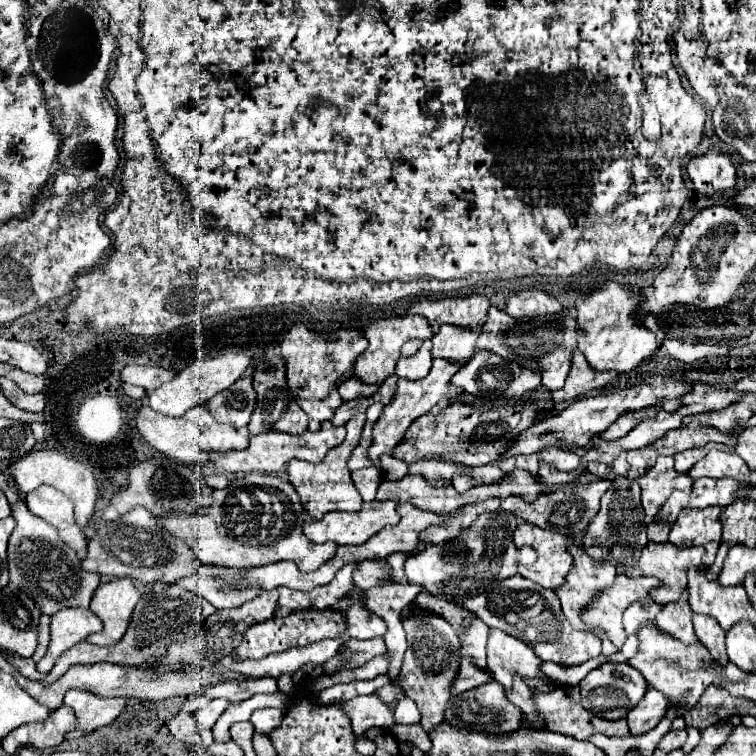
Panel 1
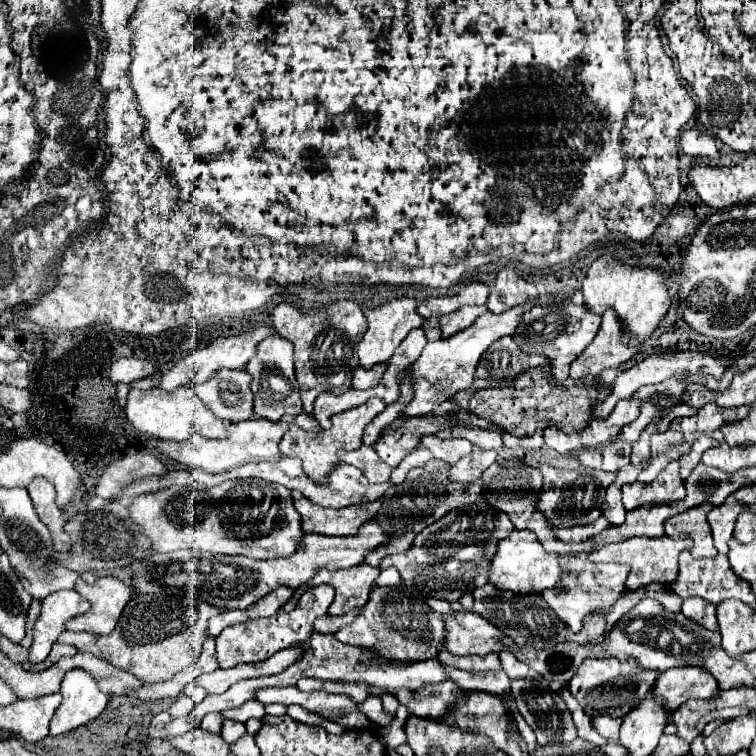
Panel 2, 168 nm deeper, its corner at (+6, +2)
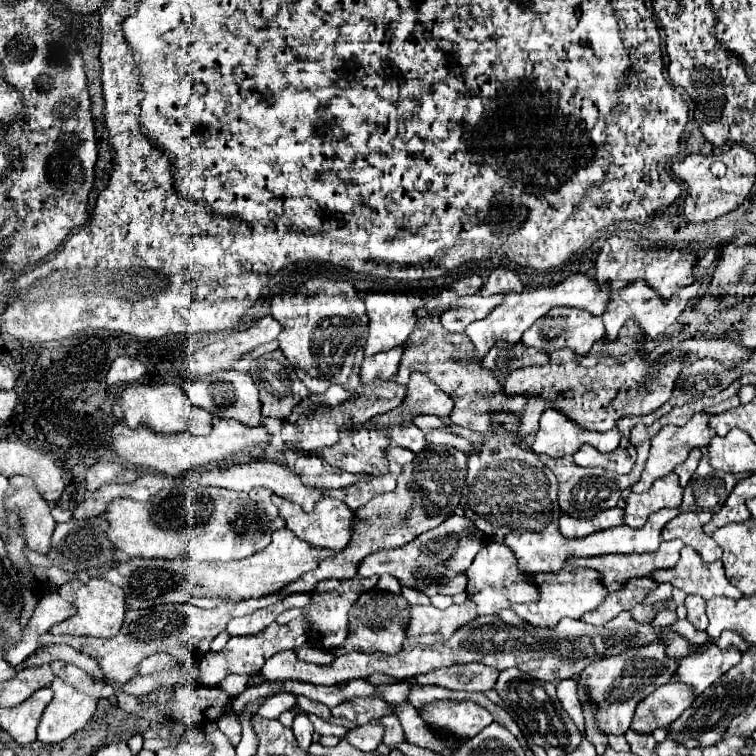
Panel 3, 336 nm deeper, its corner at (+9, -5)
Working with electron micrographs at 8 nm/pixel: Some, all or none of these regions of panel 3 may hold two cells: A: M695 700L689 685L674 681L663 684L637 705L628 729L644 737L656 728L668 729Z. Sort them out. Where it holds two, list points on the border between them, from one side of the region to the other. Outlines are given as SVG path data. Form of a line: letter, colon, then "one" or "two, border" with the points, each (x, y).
A: one

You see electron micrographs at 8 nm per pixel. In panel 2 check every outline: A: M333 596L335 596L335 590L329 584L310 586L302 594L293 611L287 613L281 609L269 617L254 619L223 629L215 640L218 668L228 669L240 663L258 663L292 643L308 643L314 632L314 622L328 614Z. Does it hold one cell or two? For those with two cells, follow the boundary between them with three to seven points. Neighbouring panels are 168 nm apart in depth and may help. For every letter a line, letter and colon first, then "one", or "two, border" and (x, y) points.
A: one

